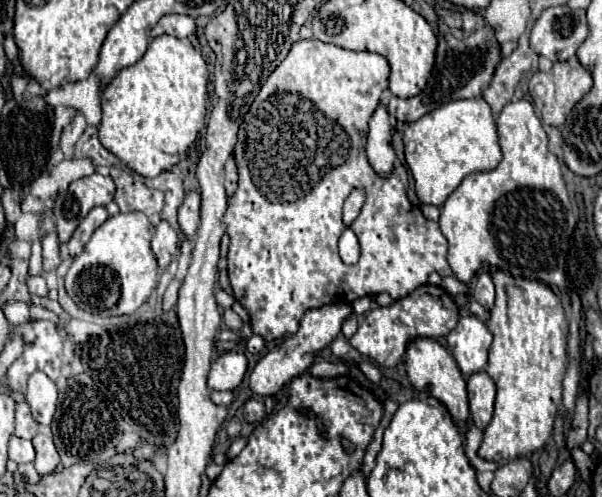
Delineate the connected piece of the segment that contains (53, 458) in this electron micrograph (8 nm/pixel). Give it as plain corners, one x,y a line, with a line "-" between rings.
35,435
33,437
33,447
37,451
37,459
35,459
35,469
39,471
39,475
49,475
55,473
57,465
59,465
59,453
53,445
51,435

